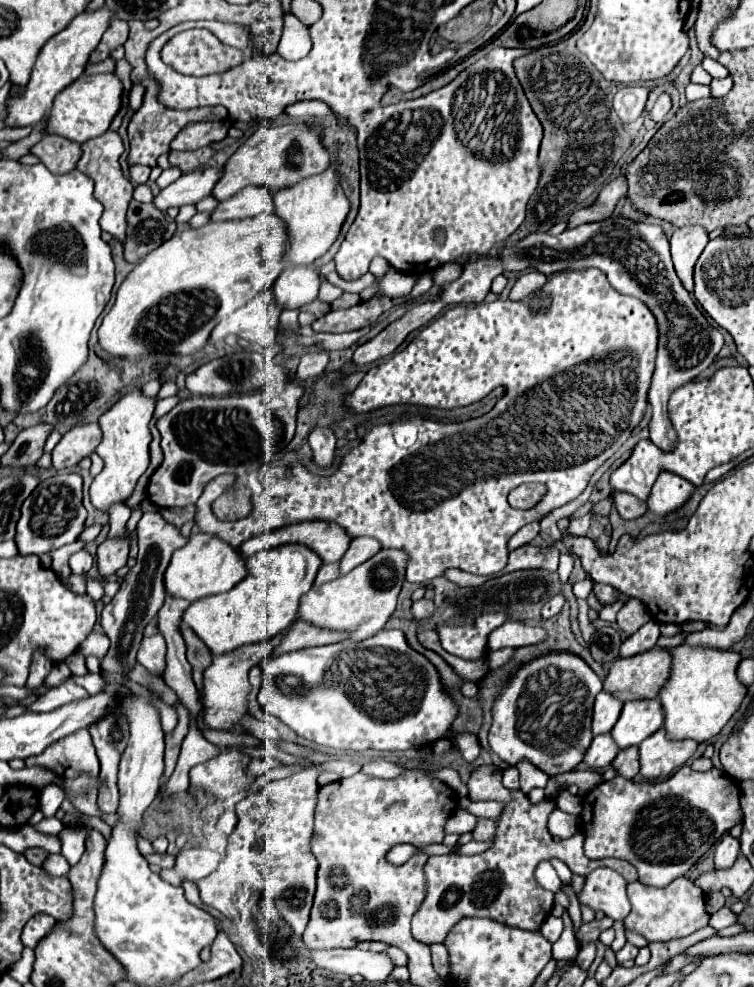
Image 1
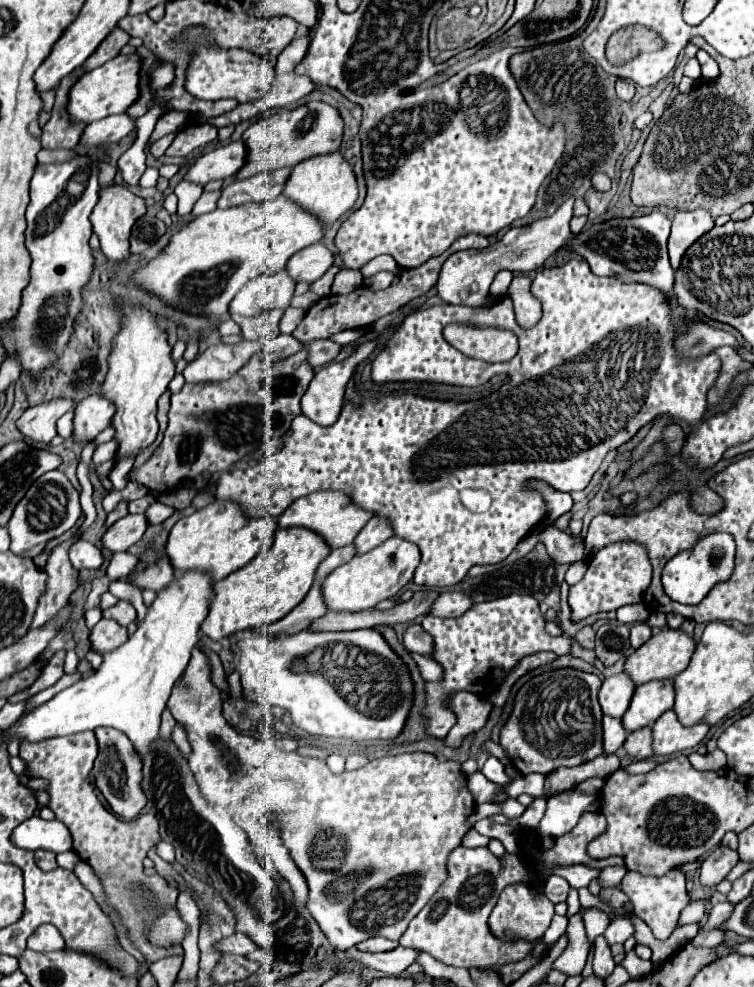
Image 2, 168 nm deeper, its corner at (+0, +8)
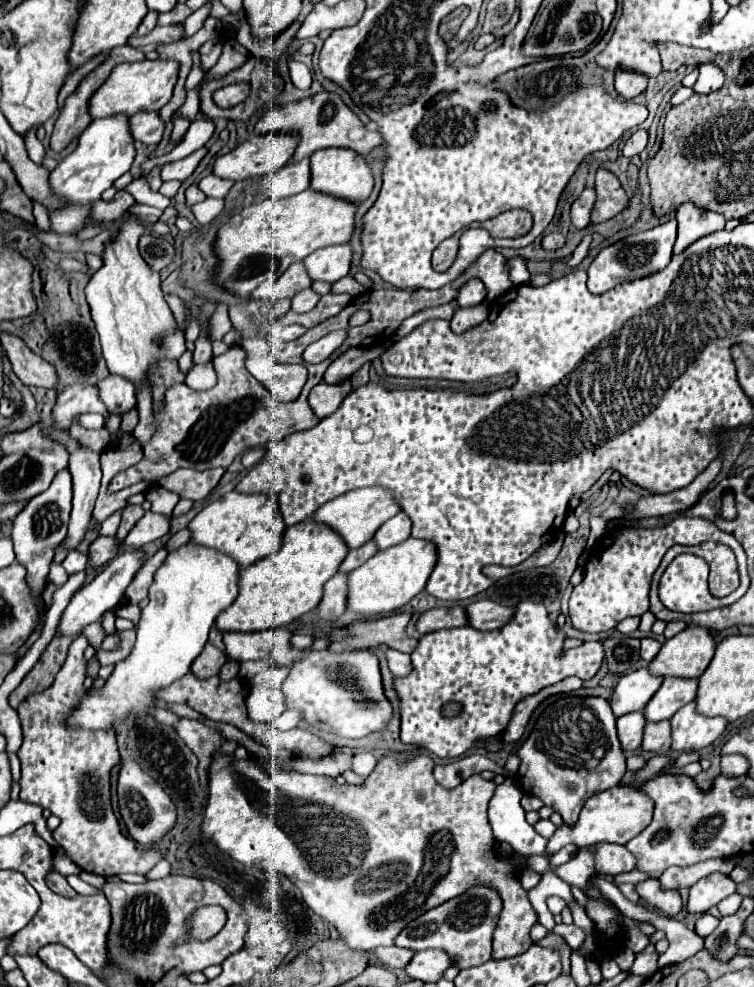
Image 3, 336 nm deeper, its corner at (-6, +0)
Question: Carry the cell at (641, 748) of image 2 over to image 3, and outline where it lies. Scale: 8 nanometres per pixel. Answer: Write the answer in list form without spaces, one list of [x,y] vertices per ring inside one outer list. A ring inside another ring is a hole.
[[[670,721],[660,723],[648,723],[644,729],[644,739],[640,749],[650,751],[656,755],[664,755],[670,751]]]

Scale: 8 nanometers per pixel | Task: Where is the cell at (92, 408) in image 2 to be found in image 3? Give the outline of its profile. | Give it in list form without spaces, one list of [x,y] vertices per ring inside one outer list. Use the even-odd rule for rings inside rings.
[[[108,375],[104,381],[98,383],[100,391],[100,401],[106,405],[108,415],[124,415],[128,409],[136,407],[134,399],[134,385],[118,375]]]

